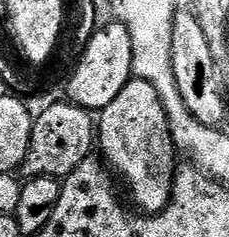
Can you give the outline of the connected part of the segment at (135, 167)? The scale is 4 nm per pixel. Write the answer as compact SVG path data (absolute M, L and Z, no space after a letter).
M130 80L121 93L98 114L97 149L112 174L122 184L123 181L127 184L126 196L129 201L131 196L130 204L140 214L154 215L169 204L175 186L177 150L171 138L169 119L165 115L161 95L157 95L153 83Z

